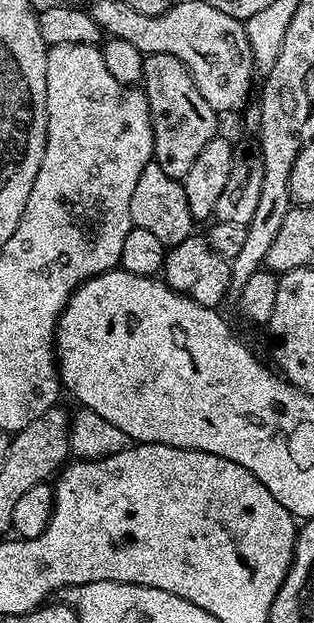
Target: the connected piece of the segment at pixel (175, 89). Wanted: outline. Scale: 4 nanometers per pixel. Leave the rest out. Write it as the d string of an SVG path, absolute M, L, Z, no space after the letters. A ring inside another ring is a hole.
M149 53L145 56L142 91L148 96L152 116L154 163L162 167L166 175L183 179L194 164L194 159L198 159L202 147L218 136L218 114L212 110L210 103L206 103L206 99L202 99L202 91L198 91L190 71L182 62L174 59L174 55Z

